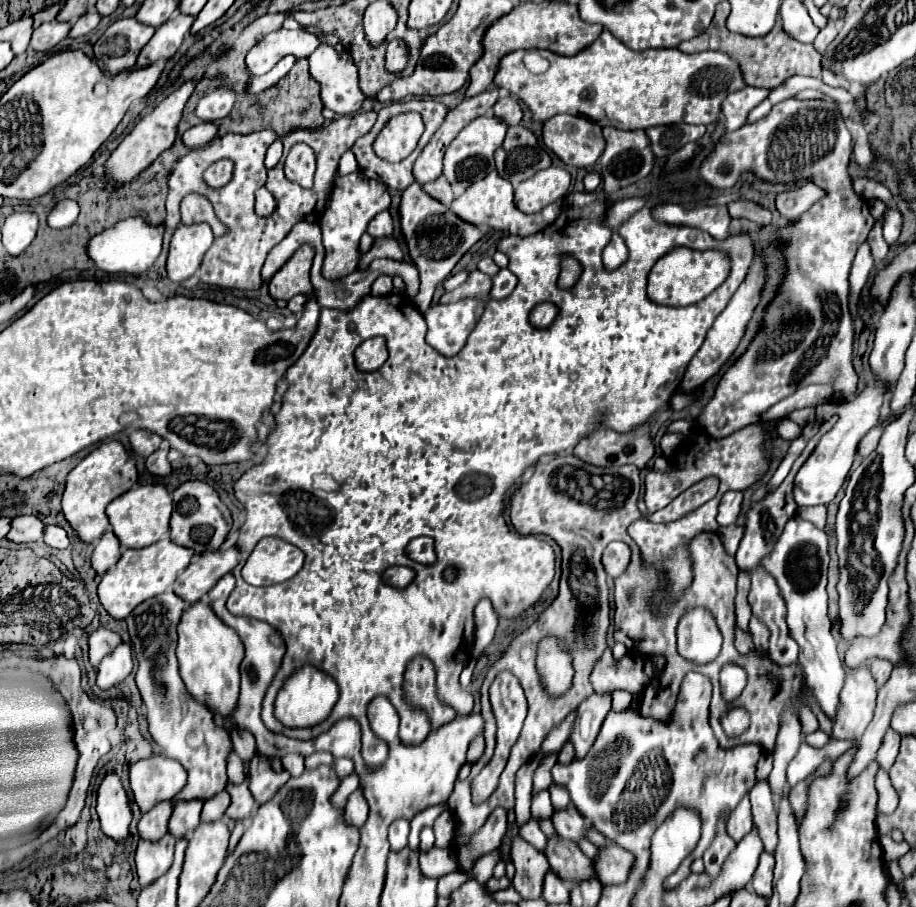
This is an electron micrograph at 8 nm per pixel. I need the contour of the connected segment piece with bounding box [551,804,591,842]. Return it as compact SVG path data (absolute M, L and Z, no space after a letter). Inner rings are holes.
M569 804L569 808L565 810L557 810L551 816L551 822L555 826L555 832L563 838L569 838L573 842L577 842L579 838L585 836L585 832L591 826L585 826L585 818L577 812L577 808L573 804Z

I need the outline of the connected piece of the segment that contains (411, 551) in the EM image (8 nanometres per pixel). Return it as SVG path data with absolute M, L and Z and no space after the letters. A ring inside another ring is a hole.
M425 536L415 538L415 540L411 540L411 542L407 544L405 554L407 554L411 560L419 562L419 564L433 564L433 562L435 562L433 540L431 540L431 538L425 538Z

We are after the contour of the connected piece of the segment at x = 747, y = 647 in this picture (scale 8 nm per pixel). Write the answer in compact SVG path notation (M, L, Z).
M739 626L735 628L735 648L737 648L737 652L739 652L739 654L747 654L747 652L755 650L755 648L753 648L753 642L751 642L751 636L749 636L749 632L743 632Z

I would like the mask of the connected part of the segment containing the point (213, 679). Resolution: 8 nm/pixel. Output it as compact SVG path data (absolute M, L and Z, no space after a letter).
M207 600L191 604L187 612L183 612L177 632L179 632L177 660L187 692L193 696L193 700L205 704L205 708L231 720L233 712L237 710L237 696L241 684L241 672L239 672L241 658L245 658L245 646L241 644L239 636L215 616Z

